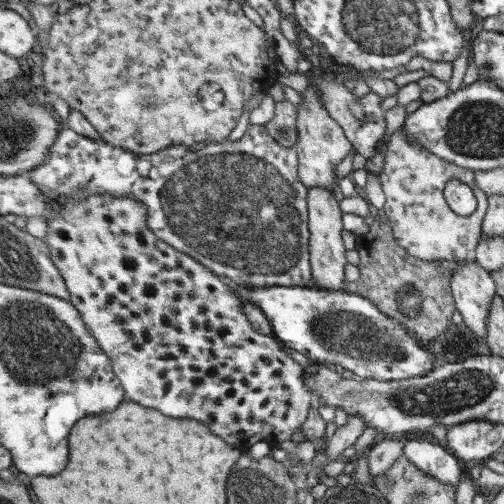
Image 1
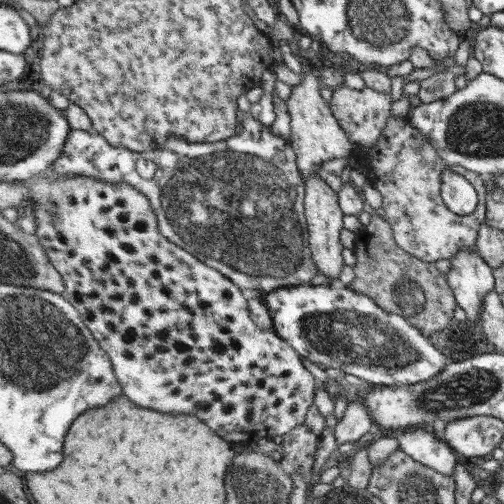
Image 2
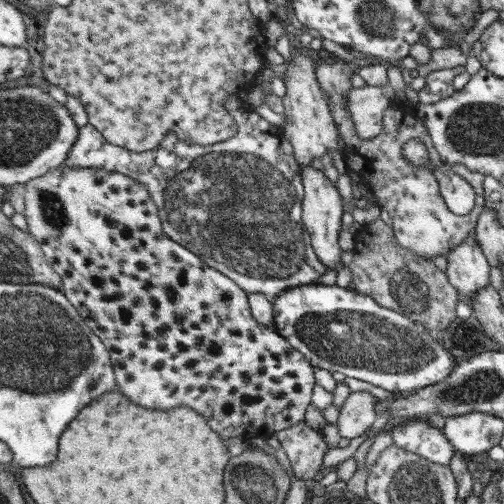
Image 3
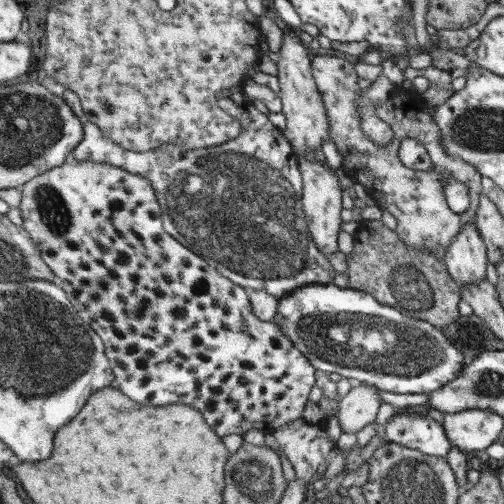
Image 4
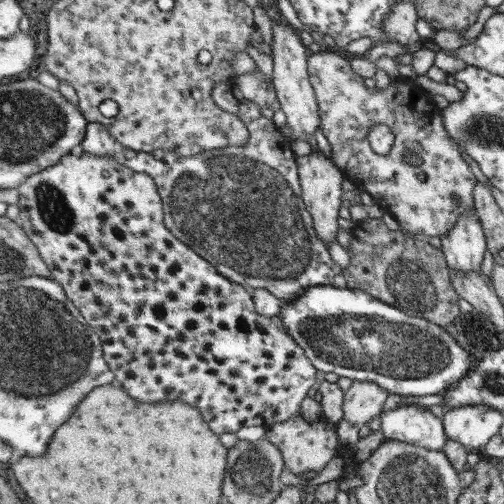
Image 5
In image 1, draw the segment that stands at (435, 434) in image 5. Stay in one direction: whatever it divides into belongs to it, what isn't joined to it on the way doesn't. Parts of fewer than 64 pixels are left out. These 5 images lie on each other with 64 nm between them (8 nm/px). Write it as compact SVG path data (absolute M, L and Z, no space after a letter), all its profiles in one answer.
M409 436L403 440L403 444L405 444L405 454L415 466L431 474L435 480L453 486L453 490L457 488L461 478L457 456L441 448L431 436Z

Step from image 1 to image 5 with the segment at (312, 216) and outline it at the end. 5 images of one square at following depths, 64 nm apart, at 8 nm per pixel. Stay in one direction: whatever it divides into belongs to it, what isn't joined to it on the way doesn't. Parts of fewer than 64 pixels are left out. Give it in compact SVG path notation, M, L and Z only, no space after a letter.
M311 150L309 156L301 156L297 160L301 168L301 184L303 184L303 198L305 198L307 210L315 218L319 238L325 242L325 246L331 246L337 240L337 232L339 232L339 208L345 198L343 196L345 174L341 172L341 168L337 168L333 158L327 158L323 154L323 150Z

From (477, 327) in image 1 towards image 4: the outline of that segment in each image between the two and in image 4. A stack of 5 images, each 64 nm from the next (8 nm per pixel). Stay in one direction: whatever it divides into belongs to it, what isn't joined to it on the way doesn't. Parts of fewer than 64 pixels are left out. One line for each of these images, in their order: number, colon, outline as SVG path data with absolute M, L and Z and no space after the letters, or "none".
2: M461 250L461 254L453 256L449 262L451 268L447 270L447 278L457 296L457 306L465 310L469 322L479 322L483 298L495 288L493 268L477 256L475 250Z
3: M475 238L461 242L447 258L447 270L451 286L461 294L463 302L471 302L477 290L489 286L489 262L485 262L483 250L477 246Z
4: M475 224L461 228L453 244L445 248L443 258L449 276L457 286L469 286L485 280L485 242Z

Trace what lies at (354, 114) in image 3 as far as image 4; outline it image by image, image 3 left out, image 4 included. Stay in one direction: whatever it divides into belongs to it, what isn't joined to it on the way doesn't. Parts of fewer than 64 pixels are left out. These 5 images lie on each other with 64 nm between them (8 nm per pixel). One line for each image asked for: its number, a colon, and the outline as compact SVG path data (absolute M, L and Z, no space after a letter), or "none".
4: M383 74L377 82L373 82L367 90L363 100L359 102L359 112L361 112L361 128L363 134L373 140L379 148L385 148L393 142L393 130L387 122L377 118L377 108L391 98L393 92L393 84L391 80Z

